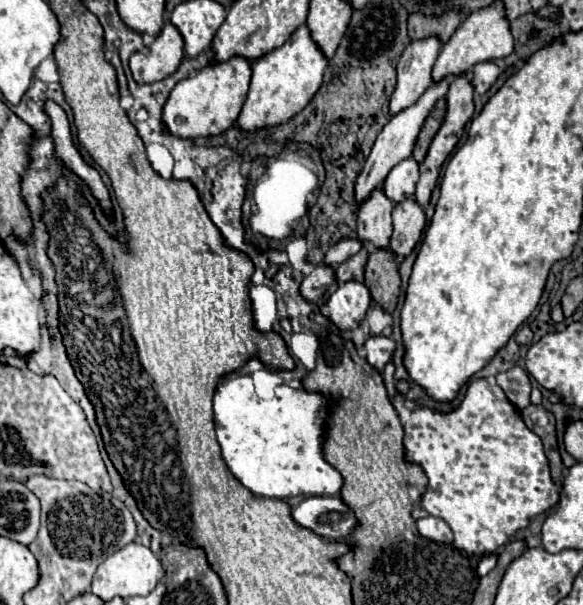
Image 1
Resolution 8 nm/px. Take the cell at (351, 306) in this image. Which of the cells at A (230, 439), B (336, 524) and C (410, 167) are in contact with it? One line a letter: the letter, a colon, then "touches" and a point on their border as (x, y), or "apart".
A: apart
B: apart
C: apart

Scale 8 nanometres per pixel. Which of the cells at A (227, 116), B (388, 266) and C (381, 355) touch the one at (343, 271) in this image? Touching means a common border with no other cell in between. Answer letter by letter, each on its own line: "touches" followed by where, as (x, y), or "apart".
A: apart
B: touches (365, 265)
C: apart

